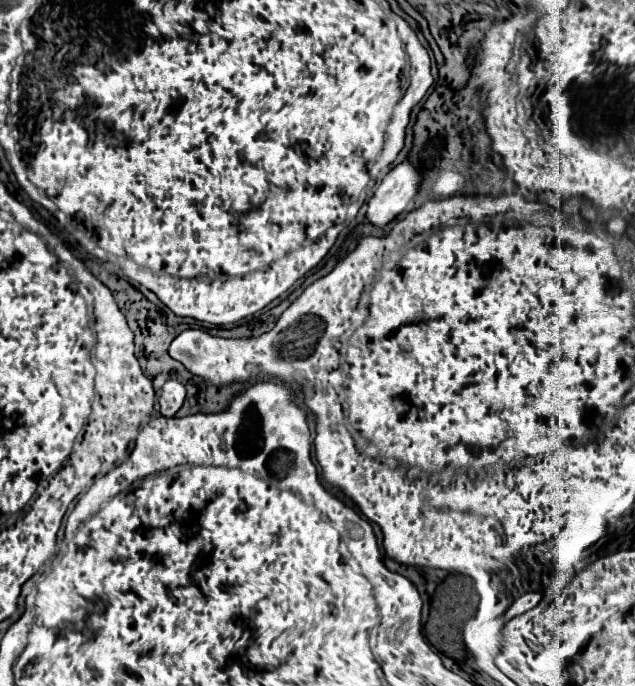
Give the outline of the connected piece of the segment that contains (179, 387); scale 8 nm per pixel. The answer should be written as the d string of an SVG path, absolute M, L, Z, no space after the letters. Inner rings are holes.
M167 380L163 386L163 394L159 398L161 404L161 414L163 416L175 416L175 412L183 406L185 400L185 386L177 380Z

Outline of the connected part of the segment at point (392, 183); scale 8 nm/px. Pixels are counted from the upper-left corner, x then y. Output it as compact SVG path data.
M401 162L399 166L395 166L383 178L373 198L369 200L369 208L365 214L367 222L377 228L383 228L391 220L395 220L405 210L409 200L417 194L421 180L423 178L419 170L411 162Z

